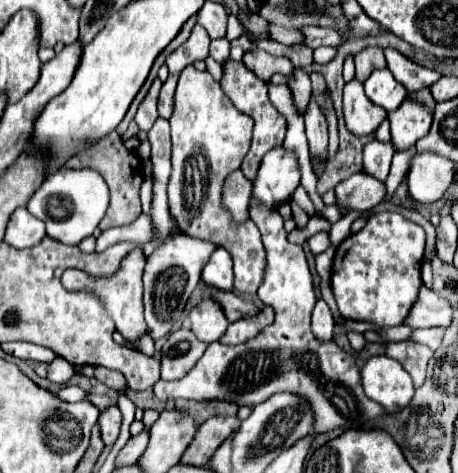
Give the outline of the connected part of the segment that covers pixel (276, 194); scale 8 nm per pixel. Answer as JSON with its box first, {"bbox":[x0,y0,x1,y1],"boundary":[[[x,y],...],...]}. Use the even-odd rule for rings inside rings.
{"bbox":[252,147,298,207],"boundary":[[[274,147],[262,159],[252,193],[264,205],[276,207],[276,203],[288,201],[298,185],[298,157],[292,151],[286,151],[284,147]]]}

